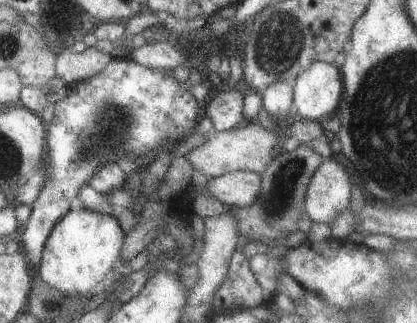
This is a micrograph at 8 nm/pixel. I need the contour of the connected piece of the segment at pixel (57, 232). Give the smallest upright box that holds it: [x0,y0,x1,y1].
[34,209,125,297]

